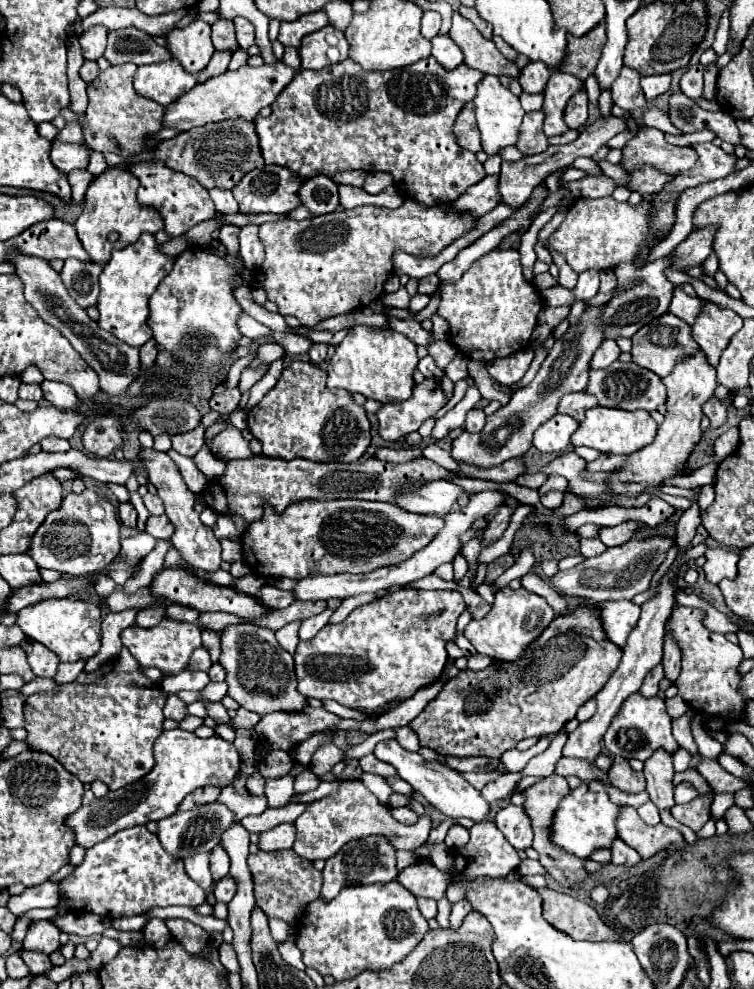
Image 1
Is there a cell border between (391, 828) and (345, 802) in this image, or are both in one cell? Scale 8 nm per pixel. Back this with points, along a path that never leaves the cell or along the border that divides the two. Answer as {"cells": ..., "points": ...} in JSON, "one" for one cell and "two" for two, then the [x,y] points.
{"cells":"one","points":[[342,809]]}

